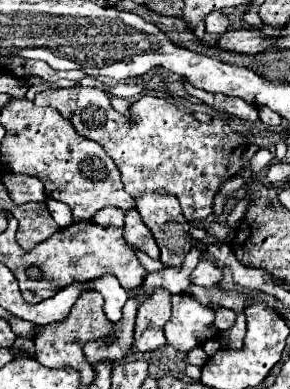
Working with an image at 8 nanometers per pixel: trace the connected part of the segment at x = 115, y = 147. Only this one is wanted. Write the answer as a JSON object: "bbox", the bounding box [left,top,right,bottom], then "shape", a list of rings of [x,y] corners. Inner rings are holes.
{"bbox":[35,87,273,221],"shape":[[[67,87],[67,89],[49,89],[35,97],[35,105],[41,107],[53,107],[57,109],[65,119],[71,121],[75,131],[83,137],[89,137],[91,141],[99,143],[109,157],[115,161],[115,165],[121,171],[121,181],[125,185],[125,191],[131,197],[137,197],[139,193],[169,193],[175,195],[181,203],[183,215],[187,221],[201,221],[207,219],[213,213],[213,199],[223,189],[223,183],[231,177],[237,177],[243,169],[251,169],[255,175],[267,167],[273,159],[273,153],[263,149],[261,157],[257,161],[245,159],[247,139],[241,133],[235,133],[227,127],[227,123],[221,117],[213,117],[209,123],[199,123],[189,113],[179,111],[175,105],[171,105],[163,97],[143,95],[136,104],[131,105],[131,119],[115,111],[109,103],[109,97],[101,89],[89,89],[89,87]]]}

